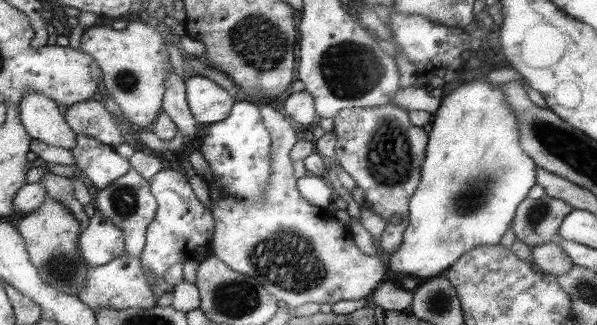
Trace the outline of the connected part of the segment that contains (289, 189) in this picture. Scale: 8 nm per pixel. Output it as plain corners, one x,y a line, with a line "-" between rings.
261,105
261,113
275,141
275,175
271,177
263,205
239,203
227,195
227,191
217,185
215,173
205,155
199,149
189,155
191,167
207,181
213,201
217,233
211,245
211,253
227,263
233,271
263,283
263,287
267,287
279,301
283,301
287,309
299,309
305,303
335,305
339,301
371,299
375,289
383,285
387,267
377,257
365,255
357,247
351,231
335,215
329,215
327,209
311,205
311,201
303,197
289,157
291,149
299,141
297,131
285,113
279,113
269,105

